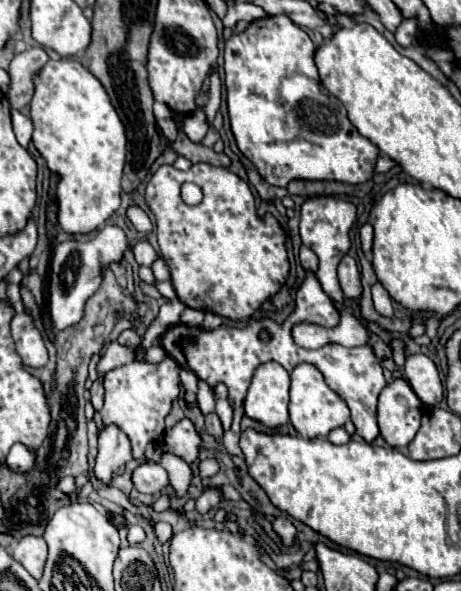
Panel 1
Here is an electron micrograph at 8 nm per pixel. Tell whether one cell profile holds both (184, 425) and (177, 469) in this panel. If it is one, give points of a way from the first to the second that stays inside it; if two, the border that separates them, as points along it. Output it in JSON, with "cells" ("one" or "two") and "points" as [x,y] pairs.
{"cells":"two","points":[[163,451],[168,451],[169,453],[175,454],[178,458],[181,458],[182,460],[184,460],[184,462],[187,462],[190,465]]}

